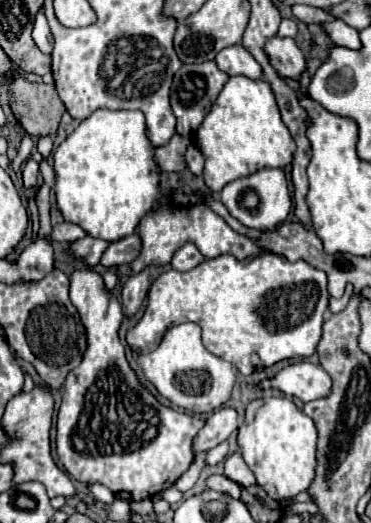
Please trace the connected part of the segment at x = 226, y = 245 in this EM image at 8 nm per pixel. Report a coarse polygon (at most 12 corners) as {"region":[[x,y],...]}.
{"region":[[209,206],[151,210],[131,264],[165,266],[187,242],[205,258],[261,249]]}

